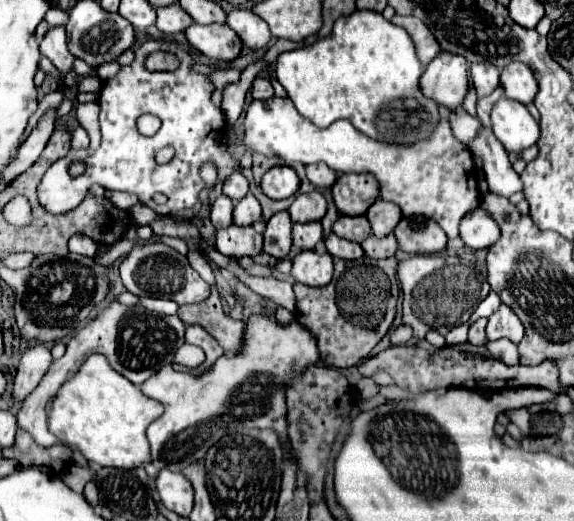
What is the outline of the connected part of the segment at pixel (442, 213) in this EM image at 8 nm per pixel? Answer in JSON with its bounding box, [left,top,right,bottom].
[242,97,480,239]

